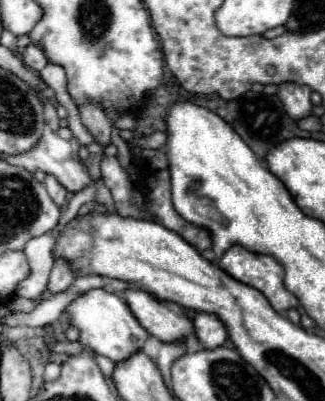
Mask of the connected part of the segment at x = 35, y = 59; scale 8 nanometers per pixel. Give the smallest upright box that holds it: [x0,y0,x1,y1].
[23,45,49,71]

